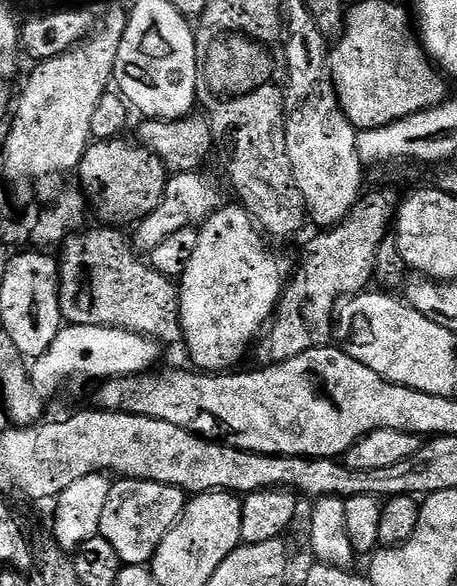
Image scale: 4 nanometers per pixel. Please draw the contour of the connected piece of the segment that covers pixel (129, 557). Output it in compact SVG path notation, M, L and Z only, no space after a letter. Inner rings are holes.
M114 480L111 495L107 495L107 504L103 506L100 536L105 537L111 547L115 547L122 566L148 566L157 554L159 543L163 543L167 531L171 531L171 527L181 518L186 500L185 490L163 483Z

